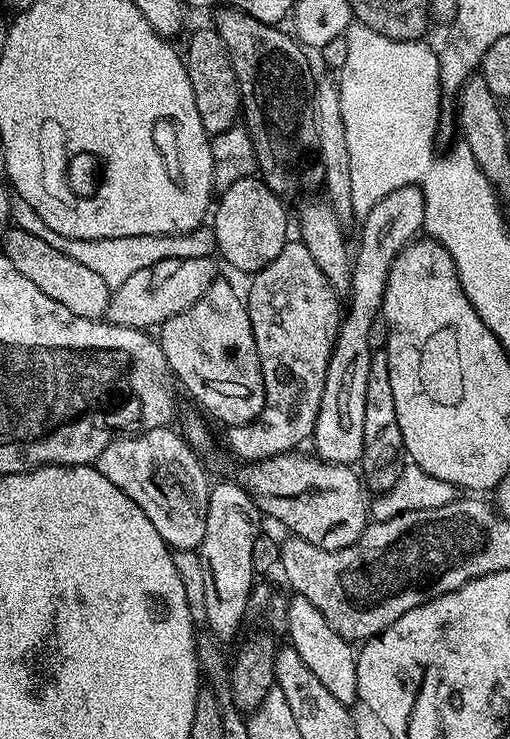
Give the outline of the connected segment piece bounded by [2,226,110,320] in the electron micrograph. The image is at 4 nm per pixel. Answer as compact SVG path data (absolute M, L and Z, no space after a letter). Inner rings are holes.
M9 227L3 236L2 251L10 262L14 262L14 270L18 270L22 278L30 278L30 282L34 282L34 286L38 286L46 298L62 302L62 306L66 306L70 314L78 314L78 318L98 320L107 313L110 289L106 282L102 282L100 274L94 274L94 270L74 262L74 258L66 258L62 250L54 250L50 242L42 242L42 238L34 238L34 234L28 234L21 228Z

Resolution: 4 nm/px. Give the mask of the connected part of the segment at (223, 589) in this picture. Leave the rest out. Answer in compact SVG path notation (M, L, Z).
M229 482L211 485L206 506L206 534L198 551L203 581L206 582L205 625L217 641L224 642L241 635L240 623L252 604L252 589L258 576L250 559L250 550L254 550L254 538L262 534L260 520L260 508L241 484Z

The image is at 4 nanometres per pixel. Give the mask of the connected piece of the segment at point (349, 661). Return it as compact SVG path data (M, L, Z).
M293 595L291 599L284 612L284 624L288 627L287 643L300 655L302 662L310 666L310 671L319 678L322 686L338 698L338 702L355 705L358 700L358 670L353 645L340 637L338 630L322 618L322 613L307 598Z

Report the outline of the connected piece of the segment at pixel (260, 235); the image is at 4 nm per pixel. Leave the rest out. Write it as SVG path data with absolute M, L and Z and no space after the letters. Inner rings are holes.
M247 176L234 182L234 186L223 189L210 216L219 259L224 259L230 267L247 274L258 273L274 262L274 258L278 258L278 254L282 254L290 242L288 212L284 204L285 201L256 176Z

